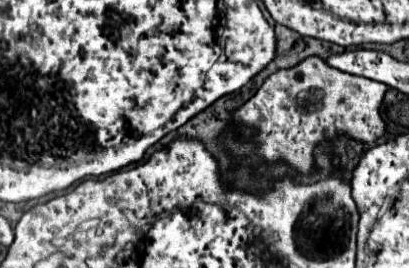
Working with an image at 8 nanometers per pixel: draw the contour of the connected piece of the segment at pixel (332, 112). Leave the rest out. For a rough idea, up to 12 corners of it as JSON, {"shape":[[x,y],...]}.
{"shape":[[320,57],[270,75],[234,113],[240,157],[308,175],[336,133],[372,143],[386,87]]}

